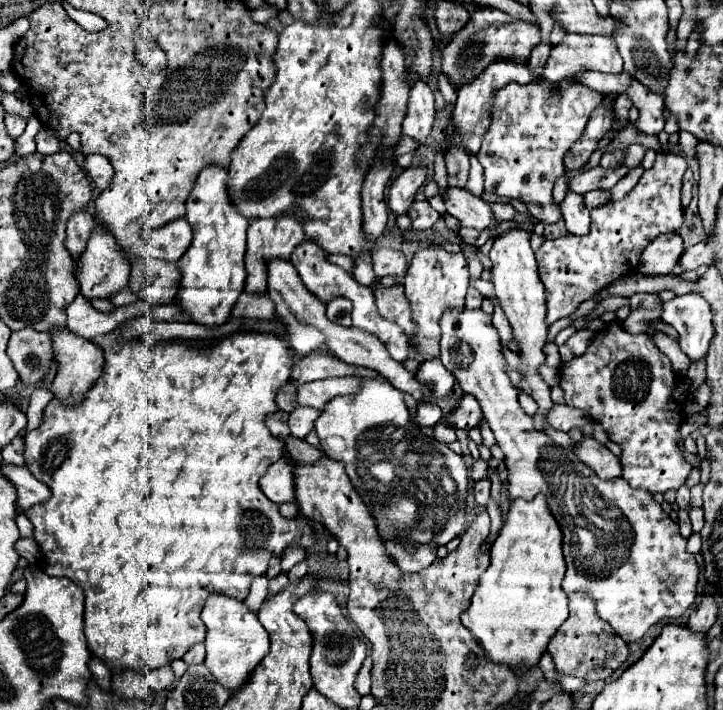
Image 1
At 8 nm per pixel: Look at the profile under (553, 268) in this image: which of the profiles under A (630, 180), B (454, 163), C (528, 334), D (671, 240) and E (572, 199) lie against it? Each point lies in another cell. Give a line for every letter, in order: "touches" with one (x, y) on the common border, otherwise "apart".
A: touches (630, 189)
B: apart
C: touches (544, 289)
D: touches (650, 243)
E: touches (587, 232)

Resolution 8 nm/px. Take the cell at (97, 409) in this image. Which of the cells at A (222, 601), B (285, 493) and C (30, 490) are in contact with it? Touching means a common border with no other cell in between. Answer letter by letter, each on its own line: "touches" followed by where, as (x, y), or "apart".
A: touches (204, 605)
B: touches (263, 475)
C: touches (44, 484)

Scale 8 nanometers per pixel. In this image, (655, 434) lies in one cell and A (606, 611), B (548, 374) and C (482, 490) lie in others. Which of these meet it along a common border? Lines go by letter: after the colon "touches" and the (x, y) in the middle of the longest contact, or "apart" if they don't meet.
A: touches (636, 487)
B: touches (560, 376)
C: apart

